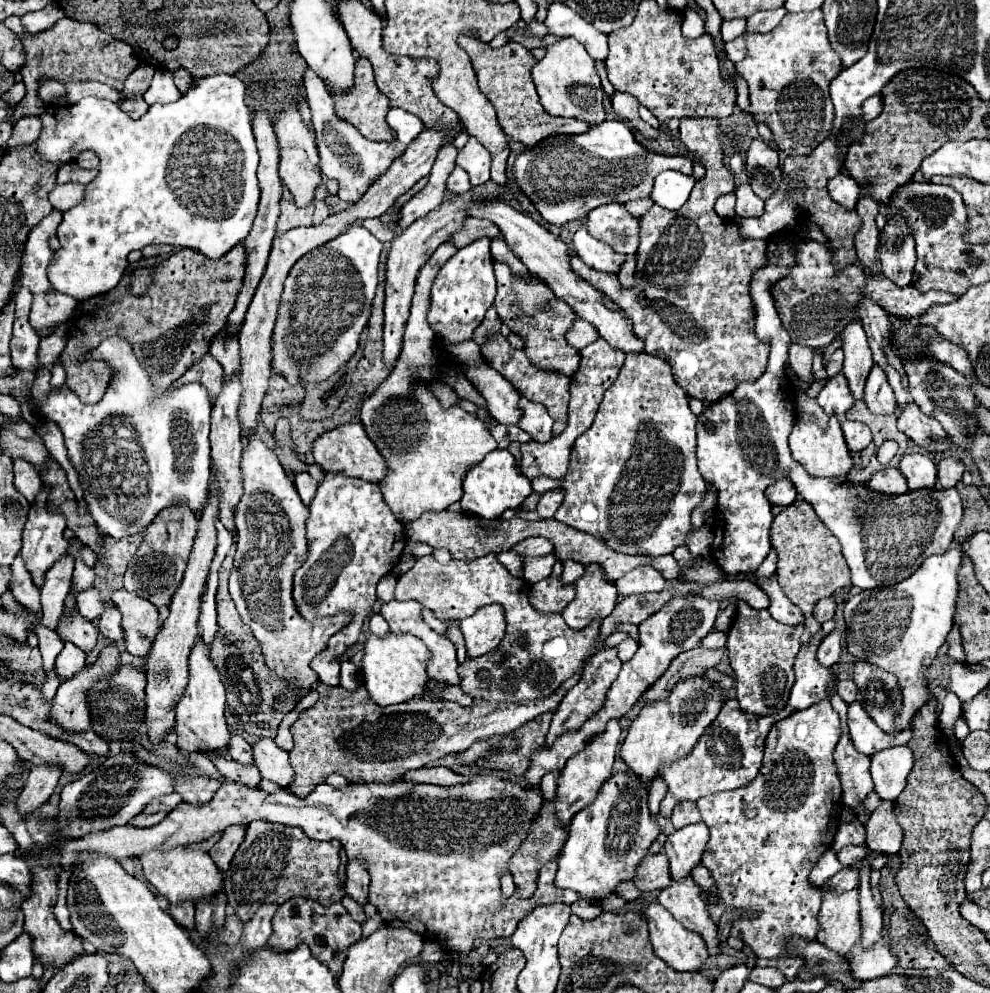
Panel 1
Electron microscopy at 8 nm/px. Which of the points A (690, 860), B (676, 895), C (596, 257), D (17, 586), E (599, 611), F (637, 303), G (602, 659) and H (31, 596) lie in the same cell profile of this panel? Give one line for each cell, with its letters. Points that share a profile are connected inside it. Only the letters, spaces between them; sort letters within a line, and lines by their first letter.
A
B
C
D H
E
F
G

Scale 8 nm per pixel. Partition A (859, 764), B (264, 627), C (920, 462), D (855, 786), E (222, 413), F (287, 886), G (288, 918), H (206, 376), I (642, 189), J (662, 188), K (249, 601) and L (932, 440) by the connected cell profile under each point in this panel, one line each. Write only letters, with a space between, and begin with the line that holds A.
A D
B K
C
E
F
G
H
I
J
L

